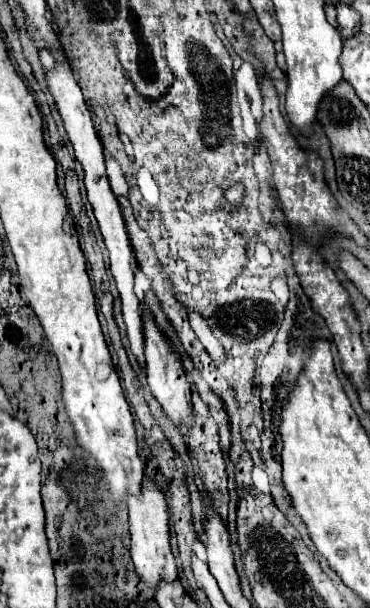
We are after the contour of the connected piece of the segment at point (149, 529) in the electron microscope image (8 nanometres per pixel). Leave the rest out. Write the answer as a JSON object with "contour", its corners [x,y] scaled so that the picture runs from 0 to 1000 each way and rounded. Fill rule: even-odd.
{"contour":[[[400,788],[384,798],[378,817],[346,821],[346,840],[351,840],[351,880],[357,880],[357,900],[351,913],[368,933],[368,942],[389,952],[389,959],[422,972],[432,956],[476,956],[476,923],[459,906],[459,873],[454,873],[454,834],[449,817],[432,808],[432,801]]]}

